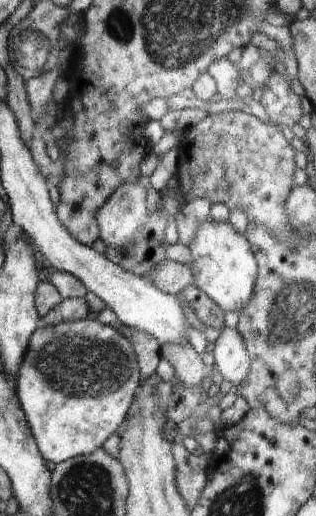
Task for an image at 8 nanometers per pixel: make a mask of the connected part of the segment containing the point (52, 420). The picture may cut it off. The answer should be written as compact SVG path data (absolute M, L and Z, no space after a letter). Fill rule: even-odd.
M90 316L80 320L63 320L53 325L42 323L36 329L16 381L16 391L28 424L33 425L36 444L44 459L47 463L58 464L97 451L105 437L115 434L127 417L139 381L139 365L131 343L112 326Z

